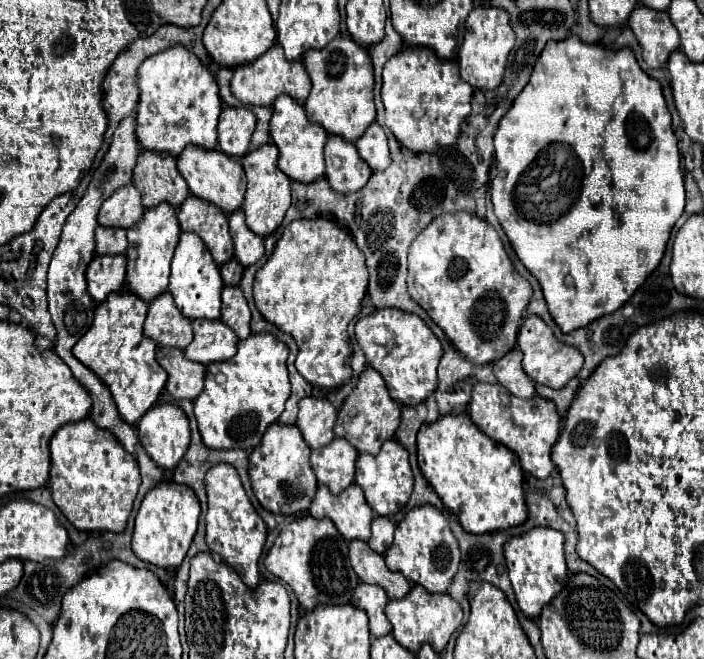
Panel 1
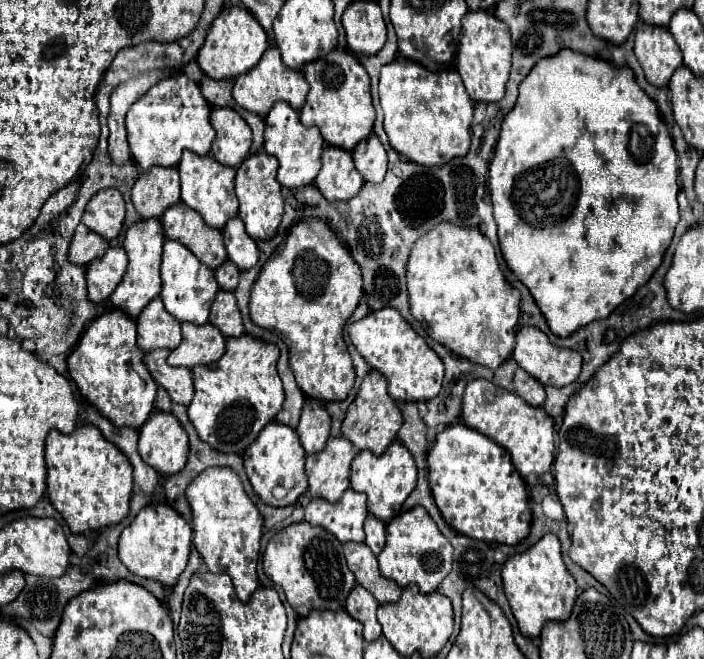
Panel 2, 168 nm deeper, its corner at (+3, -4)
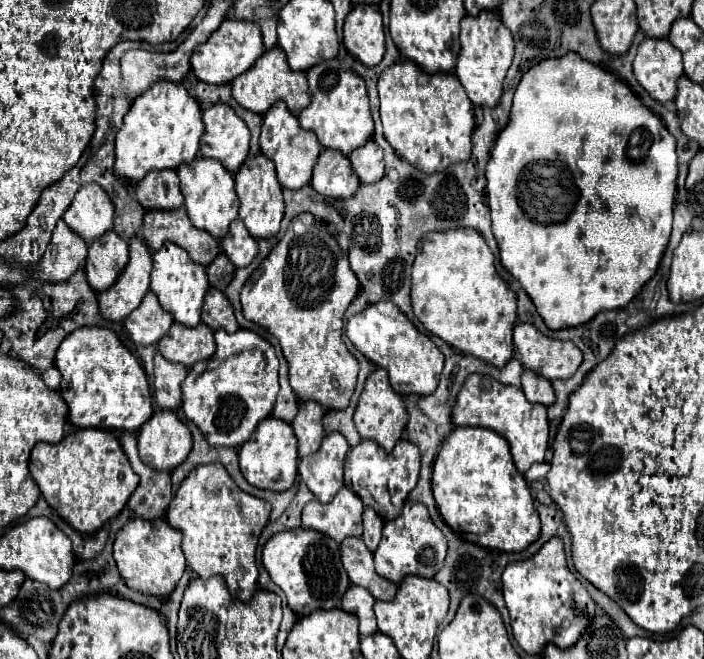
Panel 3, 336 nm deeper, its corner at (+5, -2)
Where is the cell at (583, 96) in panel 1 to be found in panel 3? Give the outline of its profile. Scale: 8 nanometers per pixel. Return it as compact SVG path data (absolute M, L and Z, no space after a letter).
M579 54L549 58L545 62L539 62L537 66L531 66L523 74L515 90L509 124L505 126L505 130L501 130L485 168L487 204L493 218L493 234L497 238L499 252L501 252L501 264L525 288L525 292L533 300L537 312L541 314L549 330L579 326L589 322L601 310L615 310L615 308L627 306L629 300L655 274L663 258L665 246L669 242L671 222L673 222L673 204L675 204L675 188L677 188L675 182L679 174L675 142L677 142L675 136L663 126L663 122L647 106L641 104L641 100L631 92L631 88L623 80L619 80L615 74L607 70L601 70L599 66L593 66L589 60L581 58Z

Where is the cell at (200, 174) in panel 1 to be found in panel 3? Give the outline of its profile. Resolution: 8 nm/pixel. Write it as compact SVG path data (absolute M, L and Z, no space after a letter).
M195 158L189 164L177 168L181 180L181 192L185 196L185 208L193 226L207 230L213 238L223 238L229 230L229 224L237 218L239 198L233 188L233 174L223 168L221 162L213 158Z

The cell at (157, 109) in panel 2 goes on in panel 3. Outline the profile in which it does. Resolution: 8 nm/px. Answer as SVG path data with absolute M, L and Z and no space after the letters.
M157 82L147 92L139 94L123 116L115 138L113 172L121 180L139 182L149 170L177 168L183 162L191 162L197 156L201 134L203 122L197 100L191 98L181 84Z

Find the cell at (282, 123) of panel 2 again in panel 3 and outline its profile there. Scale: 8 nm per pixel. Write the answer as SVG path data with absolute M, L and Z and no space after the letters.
M275 102L269 112L263 116L263 130L261 130L261 152L275 162L277 180L283 188L297 190L311 180L313 166L321 152L321 144L311 130L303 130L297 118L287 110L285 102Z

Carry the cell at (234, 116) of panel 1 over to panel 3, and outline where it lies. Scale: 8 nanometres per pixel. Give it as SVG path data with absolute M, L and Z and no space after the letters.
M213 104L211 108L207 108L207 110L203 112L203 126L205 126L205 132L203 132L203 136L201 136L199 152L201 152L205 158L217 158L231 174L237 172L239 166L245 162L245 158L247 158L247 154L249 154L251 134L249 134L247 124L233 112L231 106Z

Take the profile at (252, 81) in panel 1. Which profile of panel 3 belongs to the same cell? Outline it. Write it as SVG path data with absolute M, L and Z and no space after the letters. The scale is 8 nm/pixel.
M275 46L273 50L267 50L255 62L255 66L251 70L237 76L231 82L231 94L233 94L233 98L237 100L239 106L243 106L251 112L257 112L257 114L265 114L277 100L283 100L291 112L301 112L311 102L305 72L291 70L289 64L287 64L285 52L279 46Z

